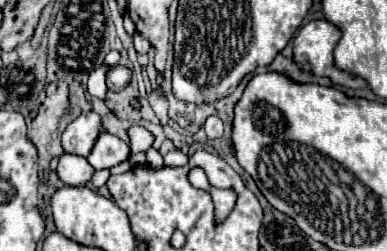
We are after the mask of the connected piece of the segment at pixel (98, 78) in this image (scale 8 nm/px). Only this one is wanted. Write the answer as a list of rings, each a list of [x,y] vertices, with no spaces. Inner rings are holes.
[[[102,64],[98,70],[94,70],[92,74],[90,74],[90,80],[88,80],[88,92],[92,94],[92,96],[96,96],[96,98],[106,98],[106,92],[108,92],[108,88],[106,88],[106,74],[108,74],[108,70],[110,70],[112,66],[108,66],[108,64]]]

